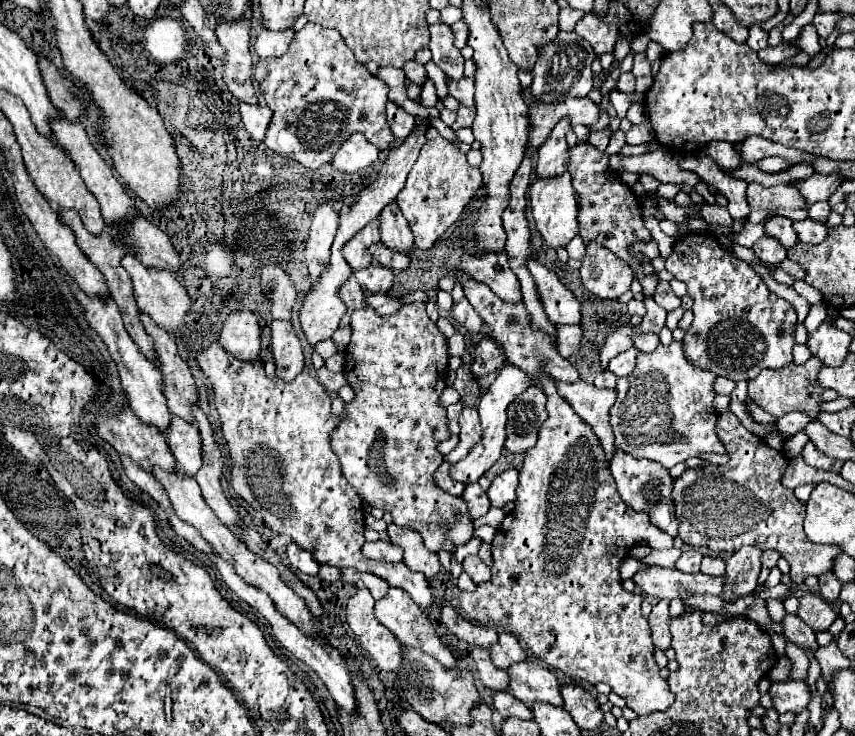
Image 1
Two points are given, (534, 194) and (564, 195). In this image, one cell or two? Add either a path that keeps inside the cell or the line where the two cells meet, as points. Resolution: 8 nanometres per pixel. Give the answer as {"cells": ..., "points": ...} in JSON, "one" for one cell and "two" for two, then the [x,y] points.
{"cells":"one","points":[[537,204],[563,194]]}

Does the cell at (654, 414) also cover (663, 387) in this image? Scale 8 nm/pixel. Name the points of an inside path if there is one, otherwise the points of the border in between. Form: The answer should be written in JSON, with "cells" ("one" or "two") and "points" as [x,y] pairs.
{"cells":"one","points":[[653,399]]}

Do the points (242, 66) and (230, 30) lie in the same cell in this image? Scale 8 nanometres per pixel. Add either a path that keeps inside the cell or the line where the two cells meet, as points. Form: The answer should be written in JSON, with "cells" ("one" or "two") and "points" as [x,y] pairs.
{"cells":"one","points":[[243,66]]}

